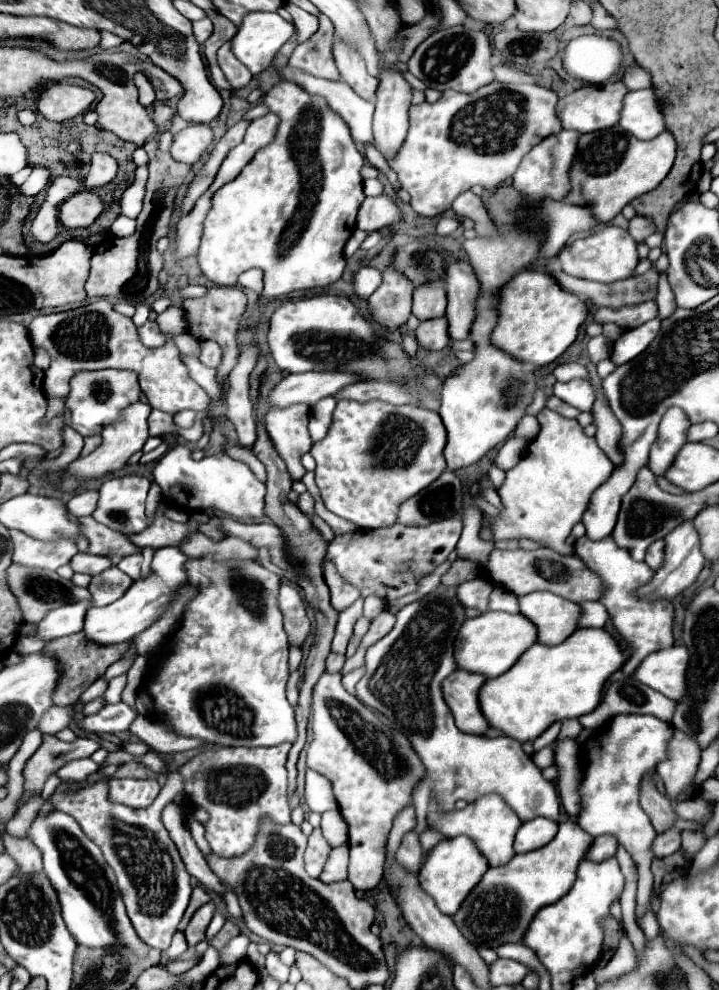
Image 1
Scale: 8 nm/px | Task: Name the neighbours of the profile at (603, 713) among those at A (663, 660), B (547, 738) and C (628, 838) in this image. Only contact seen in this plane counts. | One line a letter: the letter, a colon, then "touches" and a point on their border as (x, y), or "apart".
A: touches (653, 689)
B: apart
C: touches (636, 714)

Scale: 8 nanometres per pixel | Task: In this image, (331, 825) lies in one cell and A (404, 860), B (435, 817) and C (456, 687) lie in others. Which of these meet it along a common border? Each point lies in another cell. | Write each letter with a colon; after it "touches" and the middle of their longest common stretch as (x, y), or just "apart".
A: apart
B: apart
C: apart

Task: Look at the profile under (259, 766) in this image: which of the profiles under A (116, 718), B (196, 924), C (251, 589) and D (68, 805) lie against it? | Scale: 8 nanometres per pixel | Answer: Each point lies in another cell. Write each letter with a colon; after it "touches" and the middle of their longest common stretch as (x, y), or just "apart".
A: apart
B: apart
C: touches (252, 747)
D: touches (182, 780)

